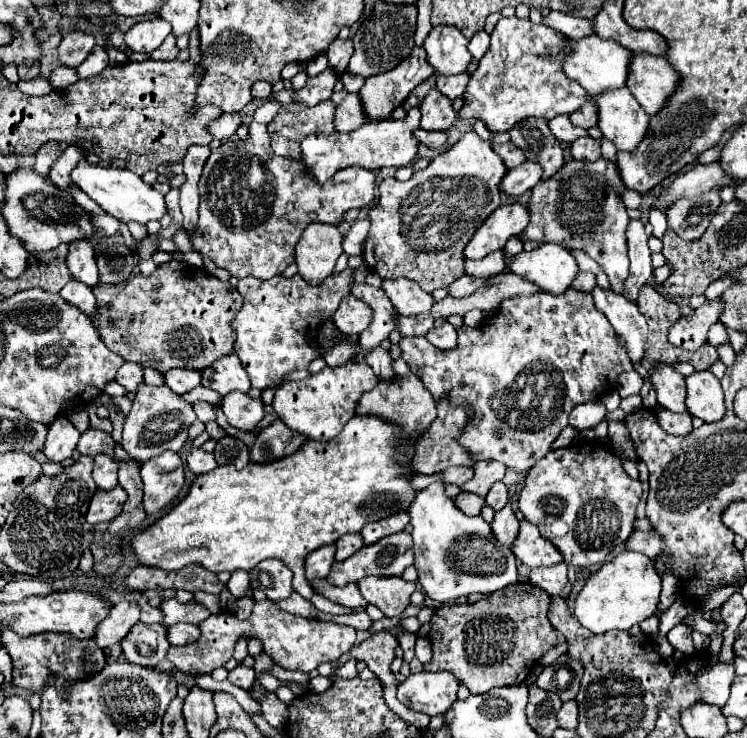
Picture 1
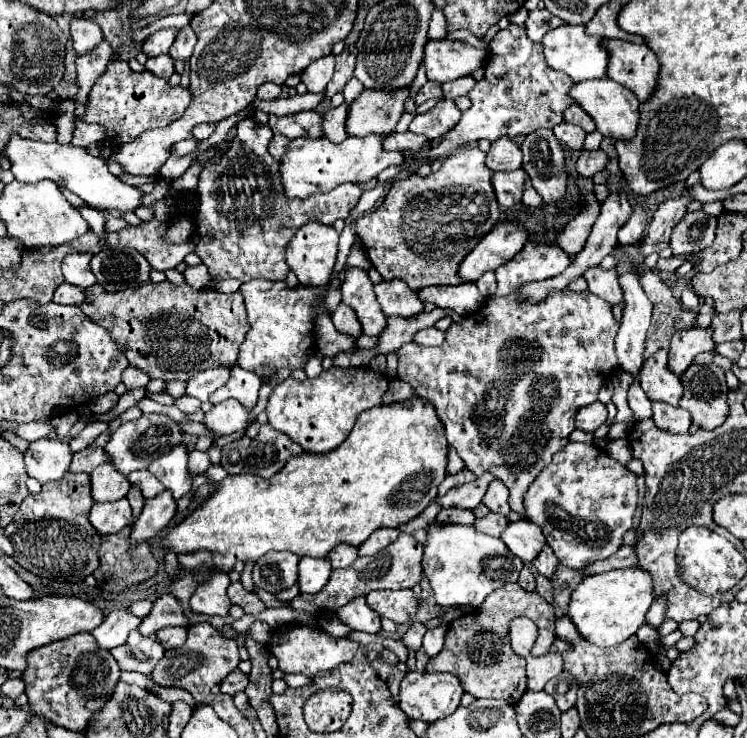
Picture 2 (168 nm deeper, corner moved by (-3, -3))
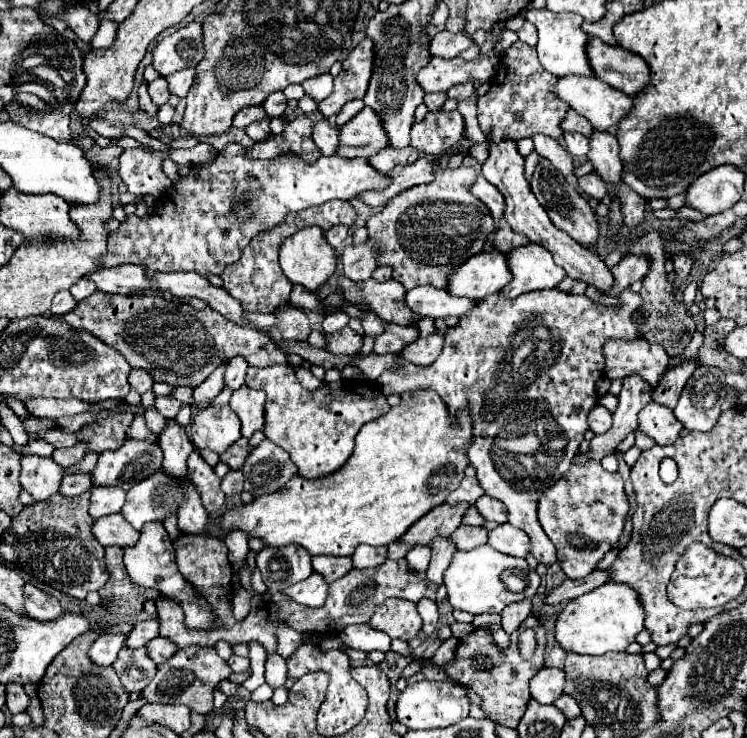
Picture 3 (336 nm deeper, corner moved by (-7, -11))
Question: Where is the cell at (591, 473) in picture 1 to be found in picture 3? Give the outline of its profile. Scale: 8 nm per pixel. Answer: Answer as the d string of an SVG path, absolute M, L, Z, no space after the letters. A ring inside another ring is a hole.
M589 461L587 465L571 465L571 469L539 499L539 523L551 543L557 549L557 561L561 563L569 579L583 579L589 575L603 555L619 541L629 511L629 501L623 489L623 479L619 473L607 473L599 463Z

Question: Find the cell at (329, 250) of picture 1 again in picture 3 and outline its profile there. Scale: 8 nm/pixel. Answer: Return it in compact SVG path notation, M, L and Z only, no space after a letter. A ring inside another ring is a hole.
M305 227L283 241L279 265L291 283L303 285L307 291L317 291L335 271L335 249L327 245L321 227Z

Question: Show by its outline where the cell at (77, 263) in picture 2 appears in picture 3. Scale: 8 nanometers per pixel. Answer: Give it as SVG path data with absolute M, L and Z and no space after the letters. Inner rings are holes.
M83 277L83 279L79 279L69 291L71 291L71 295L73 295L73 299L75 301L83 301L85 297L89 297L93 291L95 291L97 287L95 287L95 283L91 281L91 279L87 279L87 277Z

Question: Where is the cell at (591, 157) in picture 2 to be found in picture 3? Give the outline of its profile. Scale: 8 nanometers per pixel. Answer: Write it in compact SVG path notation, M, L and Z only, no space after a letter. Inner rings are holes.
M589 173L589 175L581 177L579 179L579 187L581 187L581 191L587 197L597 199L597 201L603 201L603 197L607 195L607 185L605 185L605 181L597 173Z

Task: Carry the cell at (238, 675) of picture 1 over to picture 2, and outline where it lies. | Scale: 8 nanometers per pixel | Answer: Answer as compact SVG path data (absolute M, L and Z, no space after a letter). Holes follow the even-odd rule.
M235 669L221 681L221 691L229 693L229 695L235 695L235 693L245 691L247 683L249 683L249 677L245 673L241 673L239 669Z

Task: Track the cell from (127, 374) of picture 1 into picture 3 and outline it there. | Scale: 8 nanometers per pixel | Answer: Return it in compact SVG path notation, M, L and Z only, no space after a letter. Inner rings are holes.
M131 369L131 373L129 373L129 385L131 385L133 389L137 389L139 393L145 393L147 389L153 387L153 379L151 379L151 375L149 375L147 371Z

